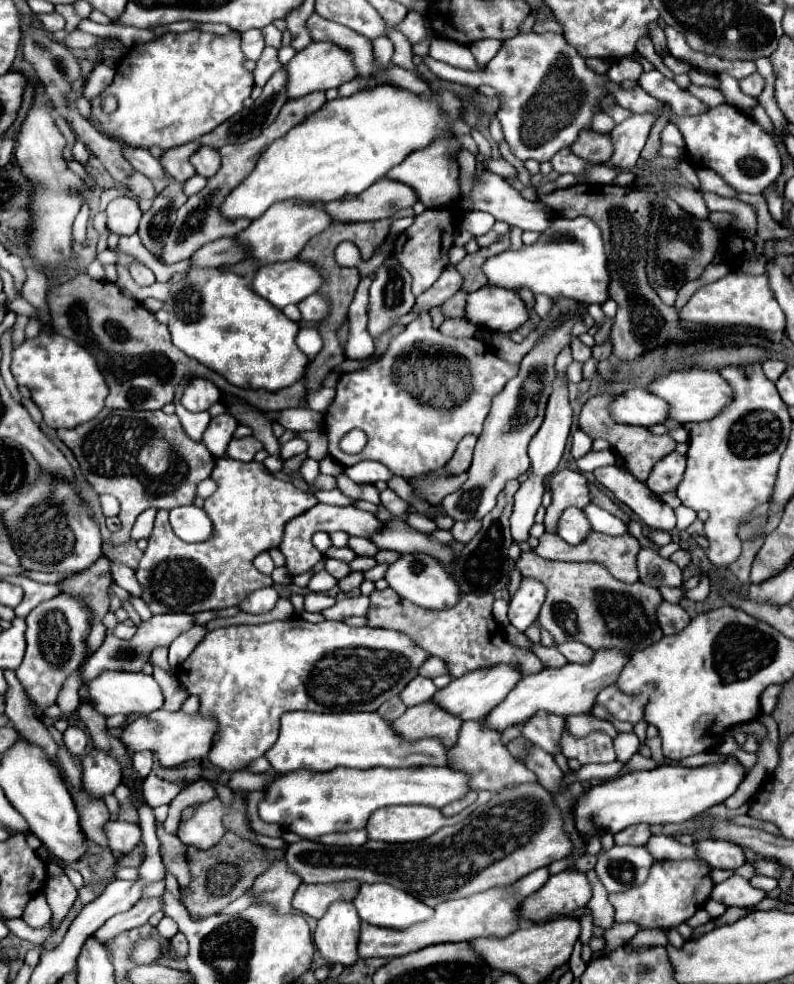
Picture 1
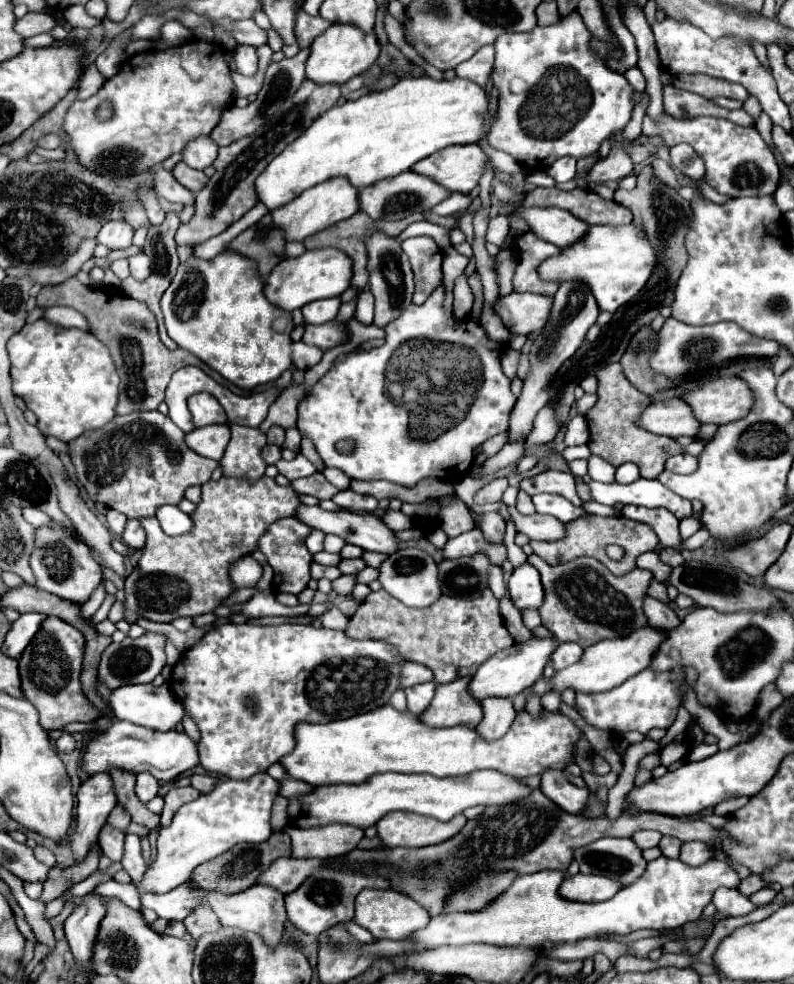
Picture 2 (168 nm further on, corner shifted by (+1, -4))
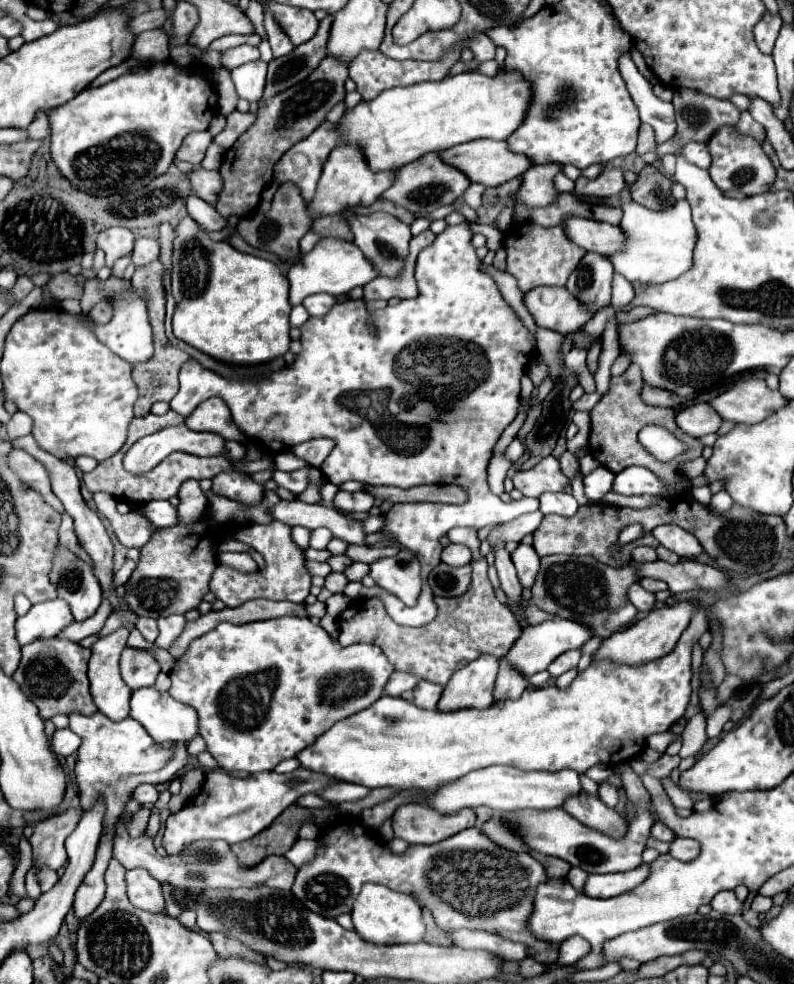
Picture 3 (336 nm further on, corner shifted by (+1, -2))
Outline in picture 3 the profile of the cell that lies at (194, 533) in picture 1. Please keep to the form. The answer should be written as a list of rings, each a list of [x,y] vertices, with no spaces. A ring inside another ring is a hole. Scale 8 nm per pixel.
[[[150,501],[144,503],[142,511],[146,513],[146,519],[156,527],[172,527],[176,525],[176,507],[172,507],[168,501]]]

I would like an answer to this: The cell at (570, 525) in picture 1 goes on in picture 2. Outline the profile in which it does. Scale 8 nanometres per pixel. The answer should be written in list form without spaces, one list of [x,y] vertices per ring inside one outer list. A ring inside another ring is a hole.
[[[510,509],[510,515],[516,523],[516,531],[518,533],[526,533],[530,539],[538,539],[538,541],[558,541],[562,537],[566,537],[566,523],[562,523],[560,519],[552,517],[552,515],[520,515],[516,509]]]

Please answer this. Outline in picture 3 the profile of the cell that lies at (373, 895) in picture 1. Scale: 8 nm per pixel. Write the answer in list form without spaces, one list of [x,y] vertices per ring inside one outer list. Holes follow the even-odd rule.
[[[366,883],[354,901],[352,909],[354,931],[368,943],[374,945],[396,945],[396,943],[420,943],[424,939],[422,909],[412,895],[396,893],[384,885]]]

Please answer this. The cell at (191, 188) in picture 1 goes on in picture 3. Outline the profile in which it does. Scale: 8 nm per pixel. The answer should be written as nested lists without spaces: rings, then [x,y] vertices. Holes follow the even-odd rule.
[[[184,217],[176,227],[174,257],[172,257],[172,295],[176,299],[174,335],[202,353],[236,365],[258,365],[284,355],[290,349],[290,303],[288,279],[282,269],[266,259],[242,253],[228,241],[212,241],[208,233],[192,219]]]

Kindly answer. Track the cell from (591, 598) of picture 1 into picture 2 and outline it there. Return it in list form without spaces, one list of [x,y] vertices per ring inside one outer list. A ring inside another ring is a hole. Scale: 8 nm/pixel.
[[[530,555],[528,563],[534,565],[544,585],[544,605],[540,607],[542,625],[560,641],[574,641],[588,647],[596,641],[628,637],[636,629],[648,625],[642,601],[646,597],[652,575],[642,569],[634,569],[622,577],[612,575],[606,565],[592,557],[580,557],[564,565],[548,565],[538,555]]]

